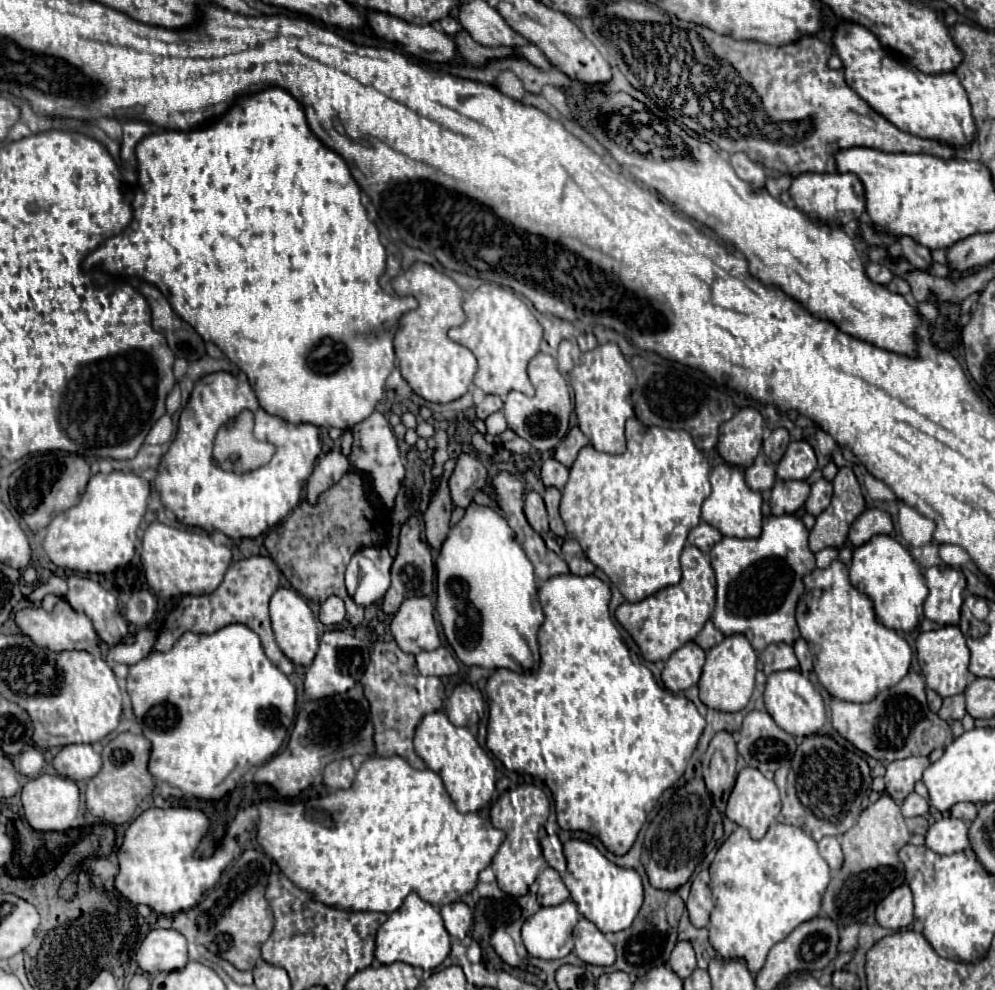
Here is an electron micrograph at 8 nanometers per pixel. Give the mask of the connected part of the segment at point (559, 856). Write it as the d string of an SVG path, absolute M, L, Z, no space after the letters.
M557 835L546 836L543 839L540 844L542 844L542 852L544 852L546 862L562 875L567 868L566 858L563 853L563 844L556 842L557 840L559 841Z

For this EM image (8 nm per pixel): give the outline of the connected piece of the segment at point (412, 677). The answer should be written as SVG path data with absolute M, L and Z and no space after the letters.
M376 642L370 658L370 666L366 668L366 674L362 676L364 694L372 708L372 720L374 720L374 750L378 756L402 756L406 762L414 768L426 768L422 758L414 752L412 740L416 726L424 718L426 712L436 710L438 704L428 702L426 688L418 688L420 672L416 668L416 660L412 654L404 654L394 642Z

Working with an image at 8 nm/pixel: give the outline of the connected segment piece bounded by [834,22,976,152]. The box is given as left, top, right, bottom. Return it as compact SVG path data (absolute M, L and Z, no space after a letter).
M846 22L840 24L834 34L834 46L844 62L848 86L856 90L878 114L908 134L942 142L954 152L970 150L976 122L972 118L966 90L954 72L940 76L922 74L910 62L906 64L898 54L884 48L870 30L854 22L850 22L850 28Z

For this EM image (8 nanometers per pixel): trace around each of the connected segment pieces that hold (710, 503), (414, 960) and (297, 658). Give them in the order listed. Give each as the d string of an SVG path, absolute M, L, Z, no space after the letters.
M720 464L710 472L712 494L702 504L702 520L720 530L724 536L758 538L762 532L762 494L754 492L744 482L744 472L736 466Z
M412 892L404 900L404 904L388 916L388 920L378 928L376 934L374 956L380 964L406 962L410 966L422 968L424 972L430 972L436 966L440 966L448 954L450 954L450 934L444 928L438 908L424 902L416 892Z
M278 588L270 600L270 620L282 654L294 666L310 666L318 652L318 624L306 600L292 588Z

